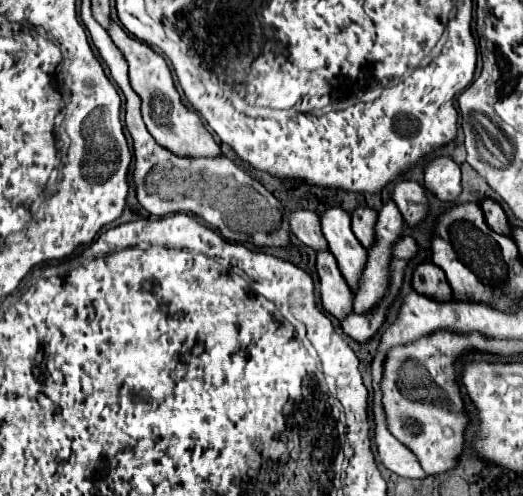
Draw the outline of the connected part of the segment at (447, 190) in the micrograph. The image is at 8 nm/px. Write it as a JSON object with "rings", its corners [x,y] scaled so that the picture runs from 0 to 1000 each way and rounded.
{"rings":[[[832,315],[813,327],[813,379],[839,403],[874,403],[881,391],[881,343],[862,315]]]}

